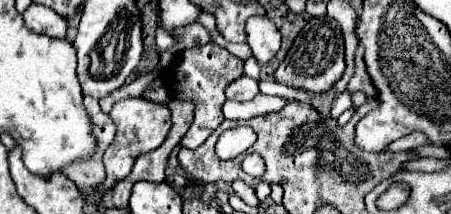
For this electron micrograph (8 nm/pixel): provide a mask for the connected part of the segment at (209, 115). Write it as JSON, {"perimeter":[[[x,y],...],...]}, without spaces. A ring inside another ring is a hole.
{"perimeter":[[[208,42],[204,46],[194,46],[176,54],[174,64],[166,76],[168,90],[172,92],[172,98],[176,100],[194,102],[194,122],[180,141],[182,147],[191,149],[191,144],[194,144],[194,148],[202,146],[206,138],[222,124],[224,116],[221,108],[226,100],[224,88],[230,82],[238,80],[242,74],[244,74],[242,60],[238,60],[226,48],[220,48],[214,42]],[[178,68],[182,68],[182,72],[178,72]]]}

